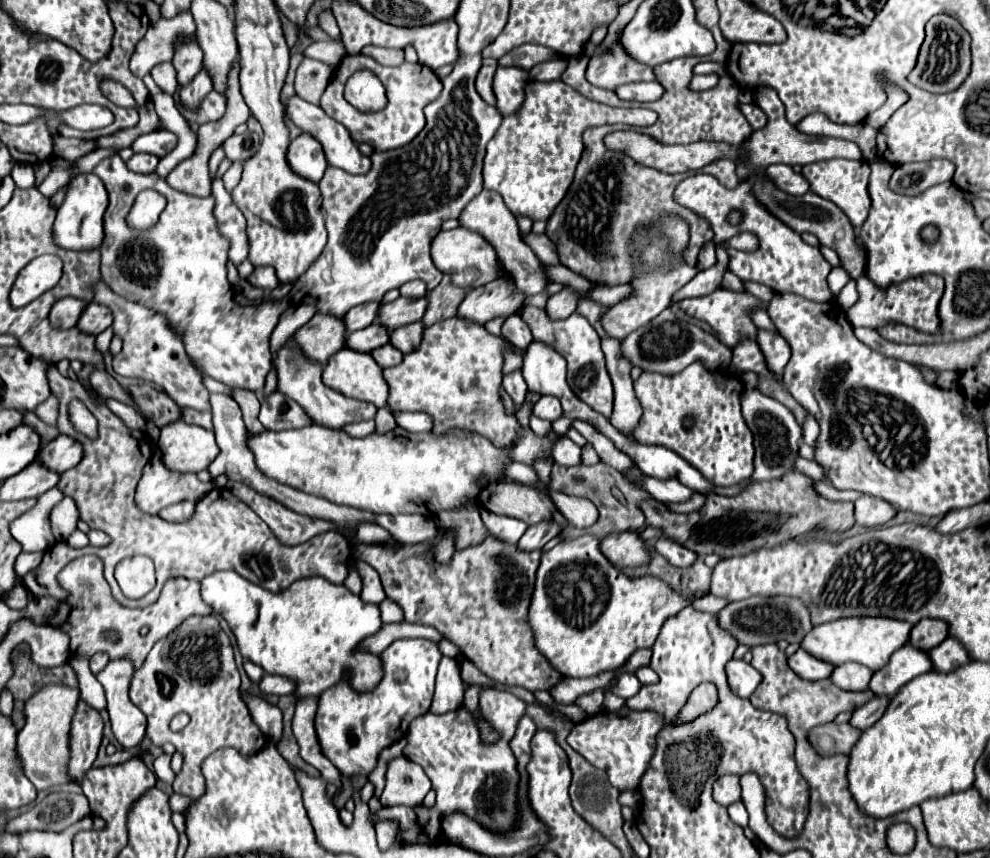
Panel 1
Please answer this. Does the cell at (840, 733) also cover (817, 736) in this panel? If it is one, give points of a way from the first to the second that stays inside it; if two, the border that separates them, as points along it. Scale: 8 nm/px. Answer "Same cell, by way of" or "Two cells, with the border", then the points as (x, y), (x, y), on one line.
Same cell, by way of (827, 731)

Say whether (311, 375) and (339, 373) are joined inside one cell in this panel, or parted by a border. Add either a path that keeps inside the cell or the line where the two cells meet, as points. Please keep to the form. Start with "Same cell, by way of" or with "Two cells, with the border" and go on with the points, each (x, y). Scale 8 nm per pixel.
Two cells, with the border (324, 365), (322, 379), (327, 386), (338, 390), (349, 398), (373, 403), (378, 409)

